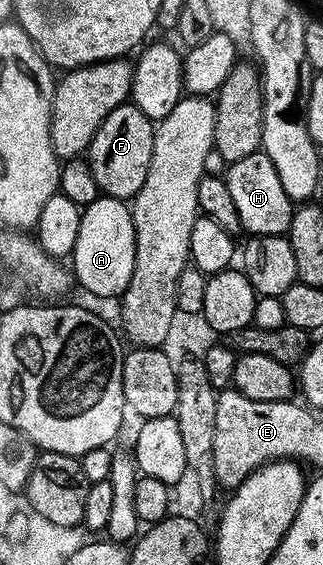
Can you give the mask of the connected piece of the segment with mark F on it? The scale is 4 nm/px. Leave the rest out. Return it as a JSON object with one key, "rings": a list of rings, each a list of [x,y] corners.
{"rings":[[[131,102],[117,106],[98,126],[90,141],[86,159],[99,191],[105,197],[130,200],[143,187],[148,164],[151,163],[154,127],[153,121]]]}

